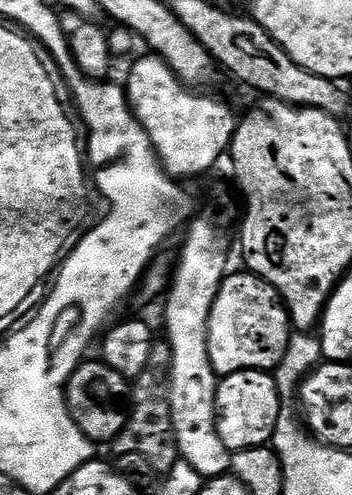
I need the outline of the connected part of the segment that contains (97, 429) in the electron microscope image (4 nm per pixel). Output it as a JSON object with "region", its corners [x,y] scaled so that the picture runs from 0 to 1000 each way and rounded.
{"region":[[[290,729],[270,731],[230,733],[193,764],[188,804],[193,830],[222,867],[233,867],[239,881],[259,887],[264,897],[284,899],[327,887],[358,859],[369,828],[369,774],[335,754],[324,754],[324,745],[313,745]]]}

